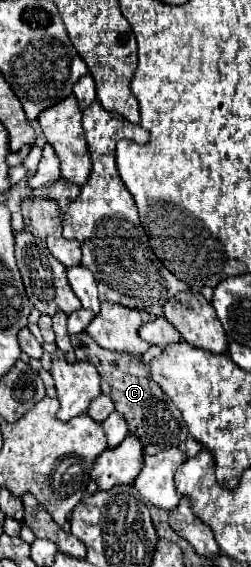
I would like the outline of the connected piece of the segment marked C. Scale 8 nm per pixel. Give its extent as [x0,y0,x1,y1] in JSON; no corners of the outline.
[72,332,188,454]

